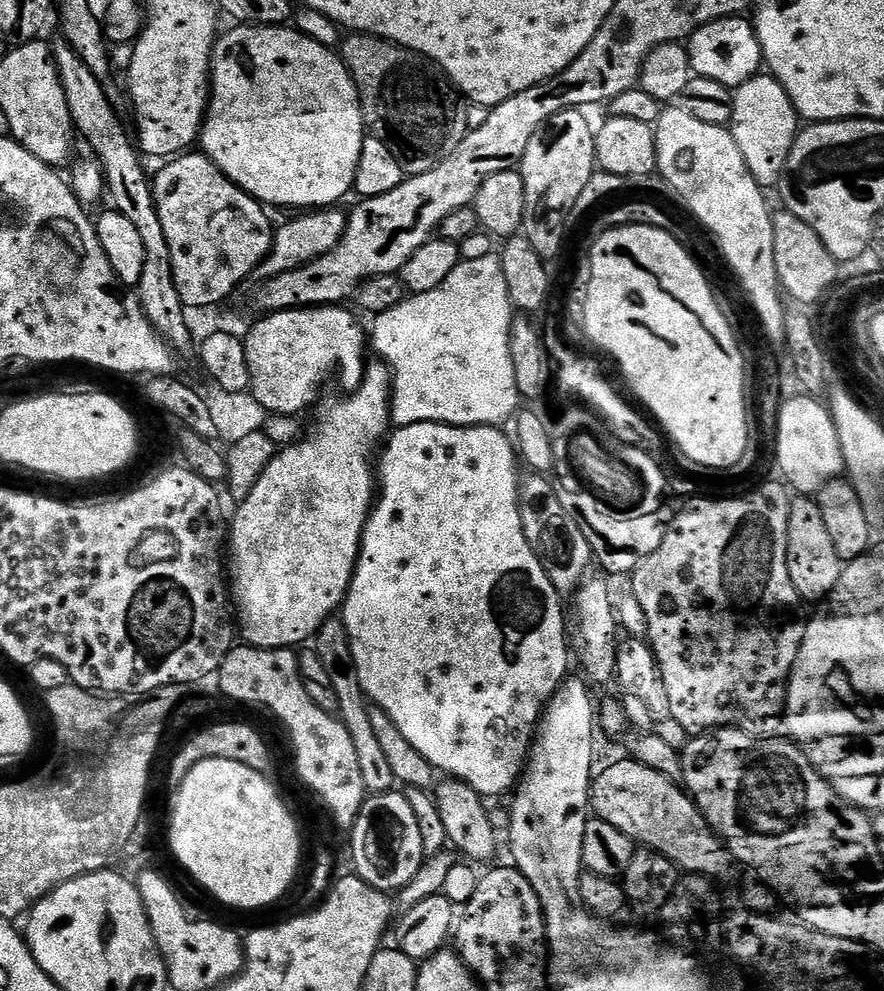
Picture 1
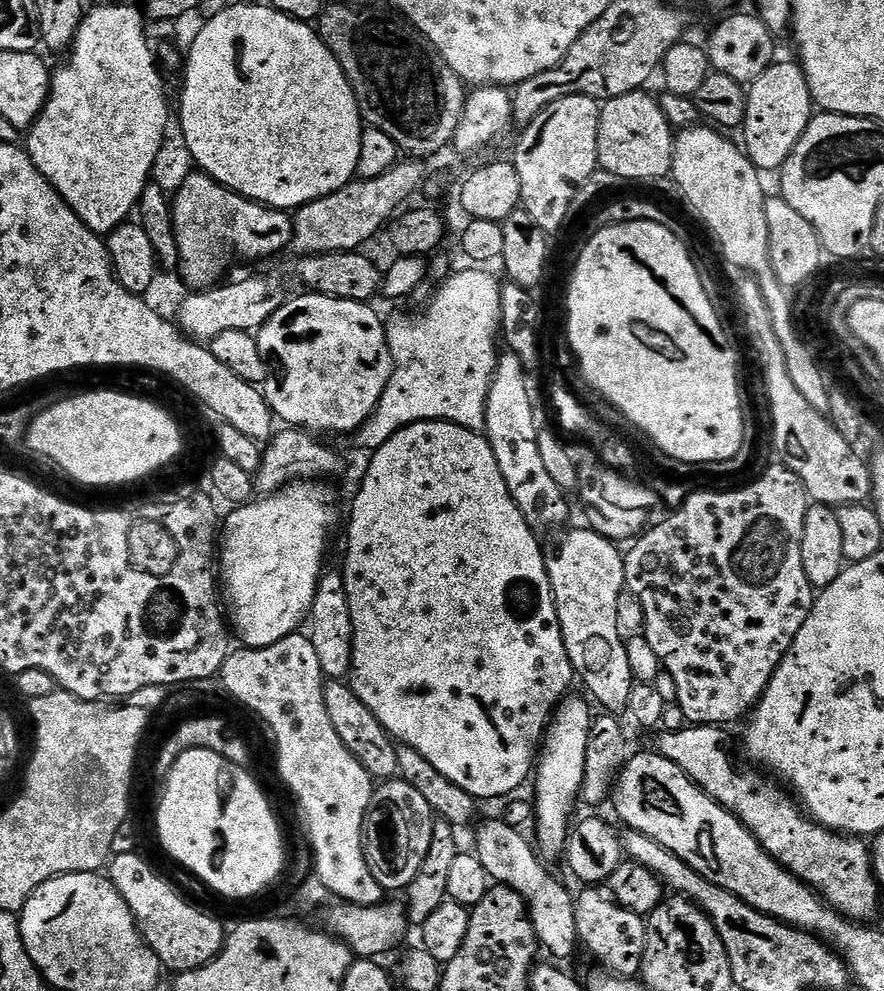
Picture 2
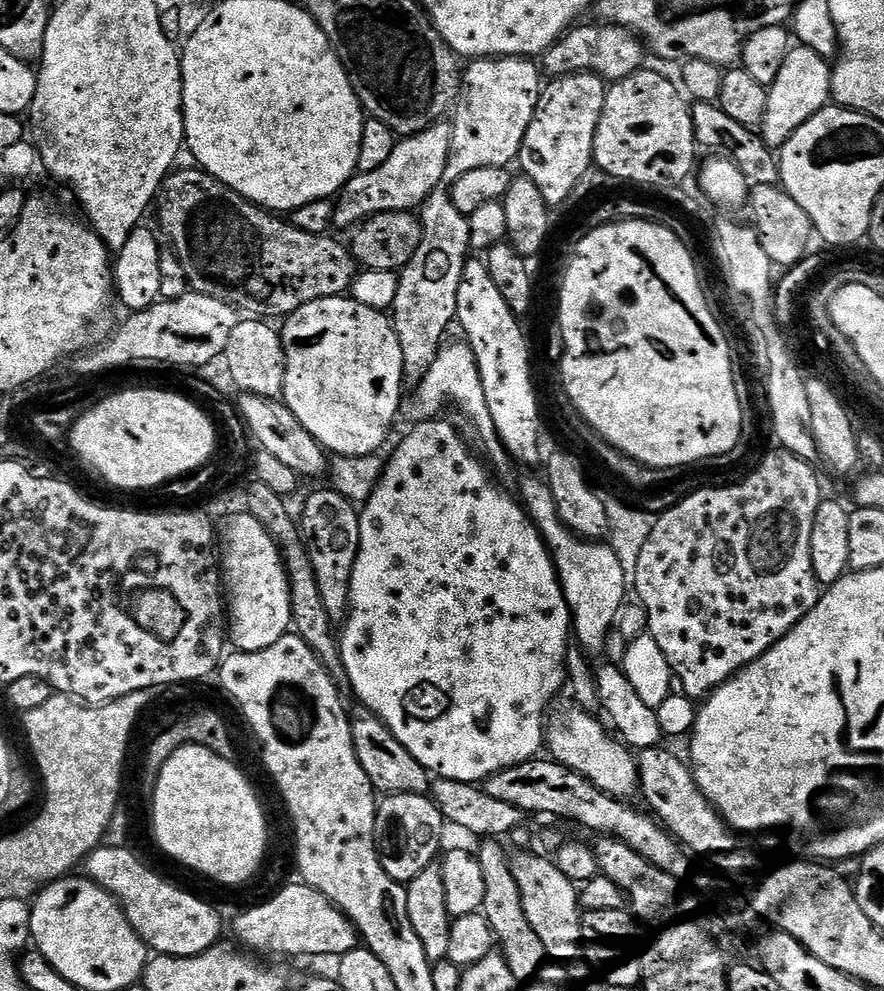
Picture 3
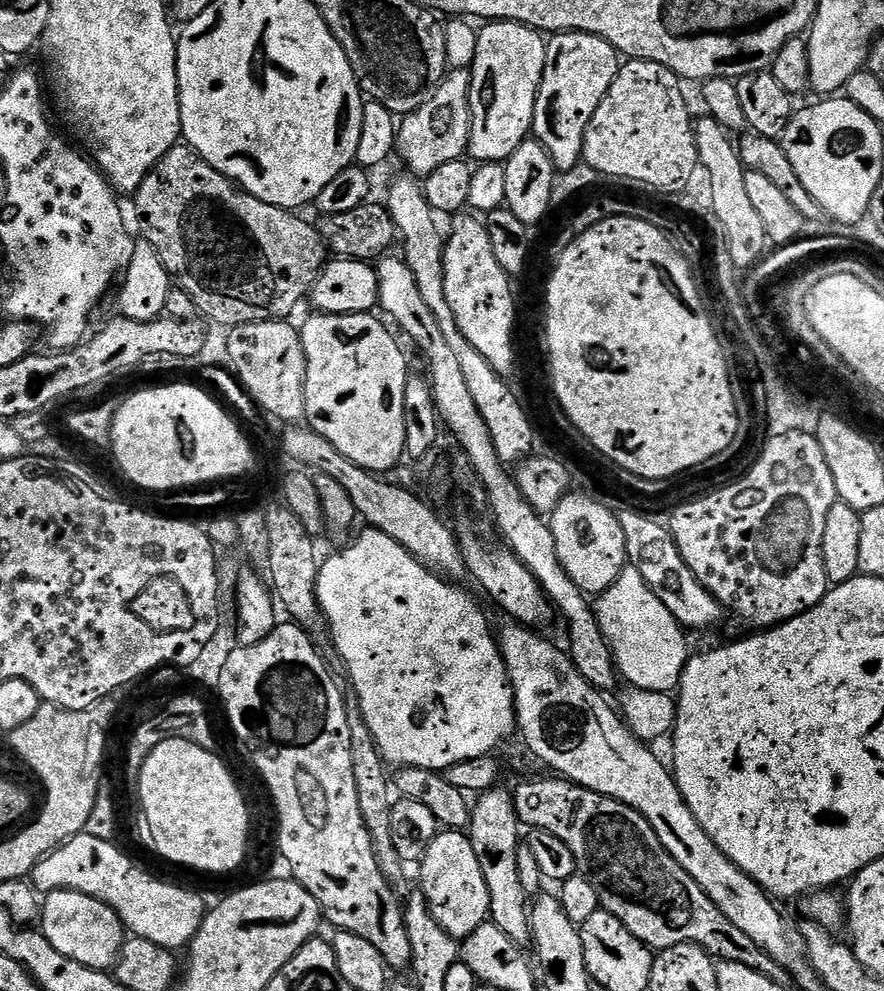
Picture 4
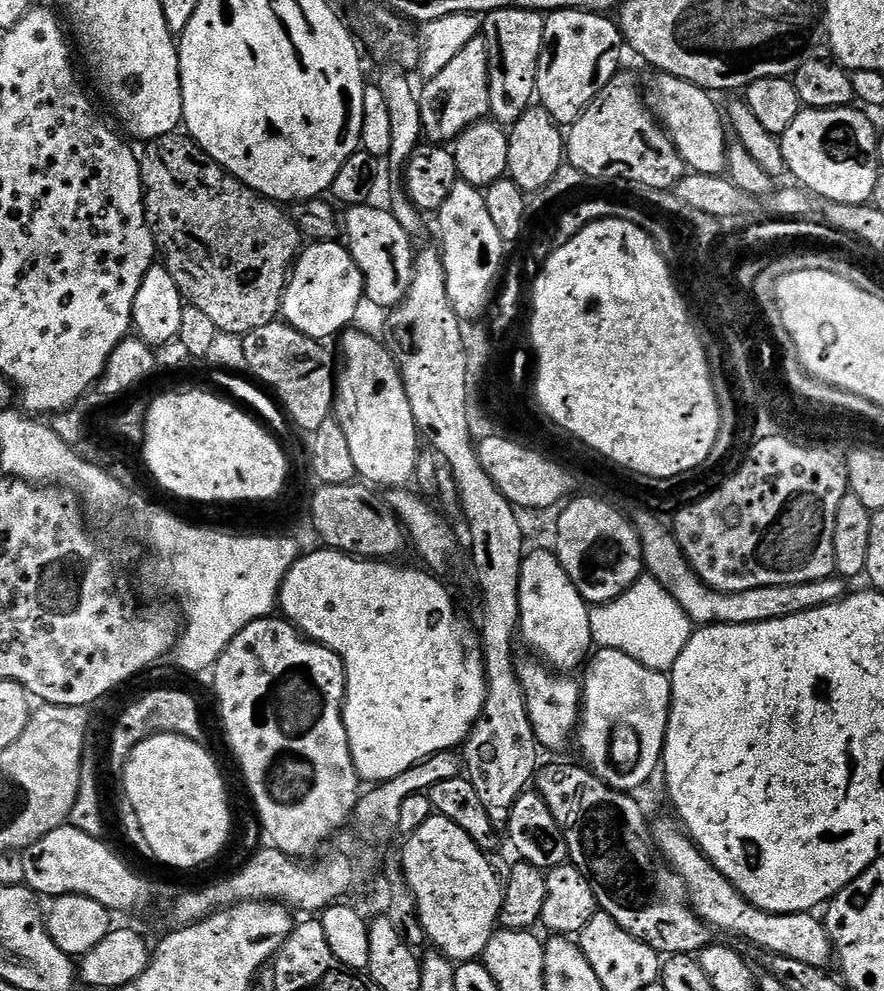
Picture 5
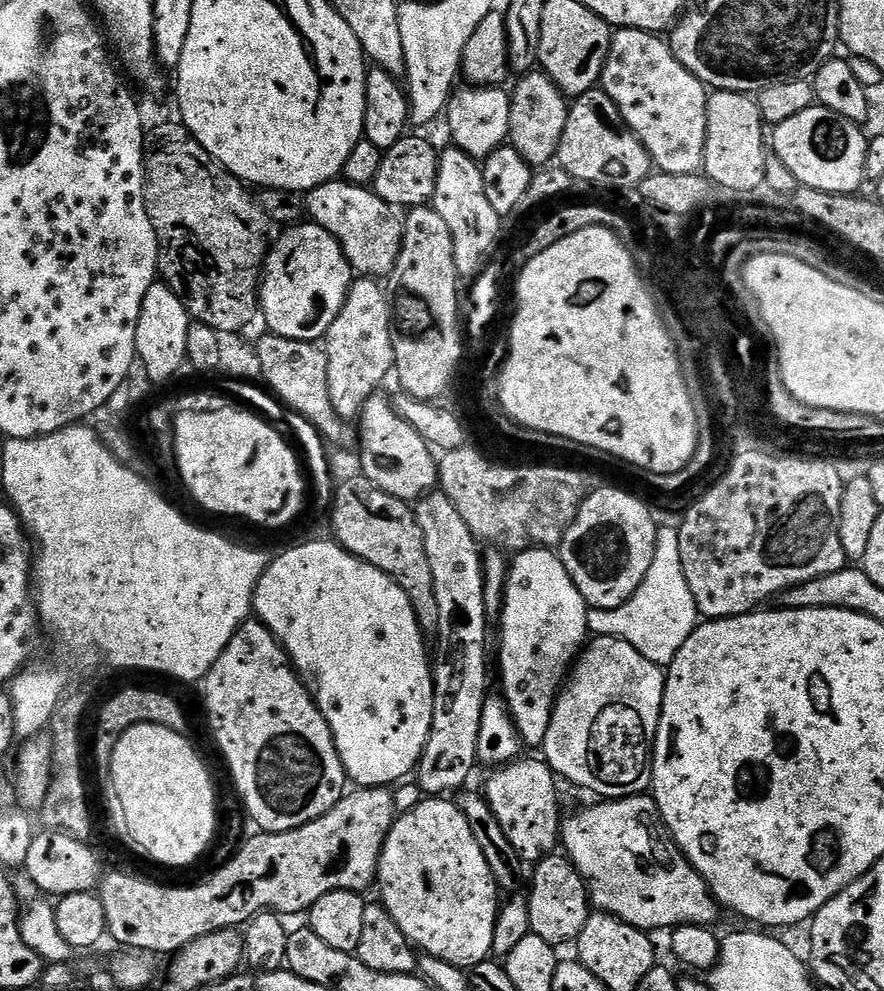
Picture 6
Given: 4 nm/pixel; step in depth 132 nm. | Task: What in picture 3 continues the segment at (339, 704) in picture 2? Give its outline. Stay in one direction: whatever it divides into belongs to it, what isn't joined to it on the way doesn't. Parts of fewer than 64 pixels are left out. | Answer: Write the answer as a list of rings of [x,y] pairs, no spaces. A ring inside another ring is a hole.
[[[363,706],[351,709],[348,725],[354,742],[354,750],[358,754],[358,762],[362,770],[366,770],[366,778],[370,778],[377,793],[425,795],[429,791],[428,769],[416,761],[414,754],[410,754],[410,750],[406,750],[406,746],[402,746],[402,742],[394,738],[392,731],[370,709]]]

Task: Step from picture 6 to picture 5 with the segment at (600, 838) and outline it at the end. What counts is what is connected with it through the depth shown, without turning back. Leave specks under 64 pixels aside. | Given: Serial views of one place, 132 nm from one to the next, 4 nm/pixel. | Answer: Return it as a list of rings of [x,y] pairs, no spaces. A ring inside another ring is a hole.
[[[653,819],[650,827],[653,845],[680,875],[688,891],[689,904],[709,928],[717,933],[729,932],[730,935],[761,948],[764,954],[794,958],[797,962],[806,962],[806,966],[828,968],[833,963],[832,939],[828,937],[828,930],[819,915],[816,917],[812,912],[767,912],[754,906],[705,858],[703,852],[674,820]]]

